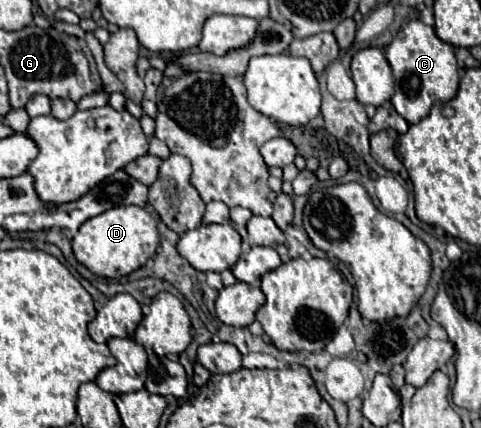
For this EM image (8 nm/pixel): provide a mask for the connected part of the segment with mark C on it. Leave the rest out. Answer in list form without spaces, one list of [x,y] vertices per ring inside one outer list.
[[[408,21],[402,25],[392,43],[386,47],[386,59],[396,79],[392,107],[408,123],[422,121],[434,103],[450,101],[458,91],[460,71],[456,65],[452,45],[438,39],[434,29],[424,25],[422,21]]]

